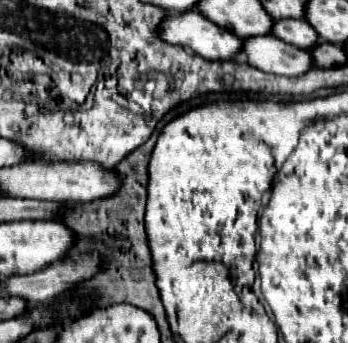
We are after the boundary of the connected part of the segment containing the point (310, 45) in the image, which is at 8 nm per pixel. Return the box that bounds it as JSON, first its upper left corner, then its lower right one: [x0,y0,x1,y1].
[274,19,320,49]

